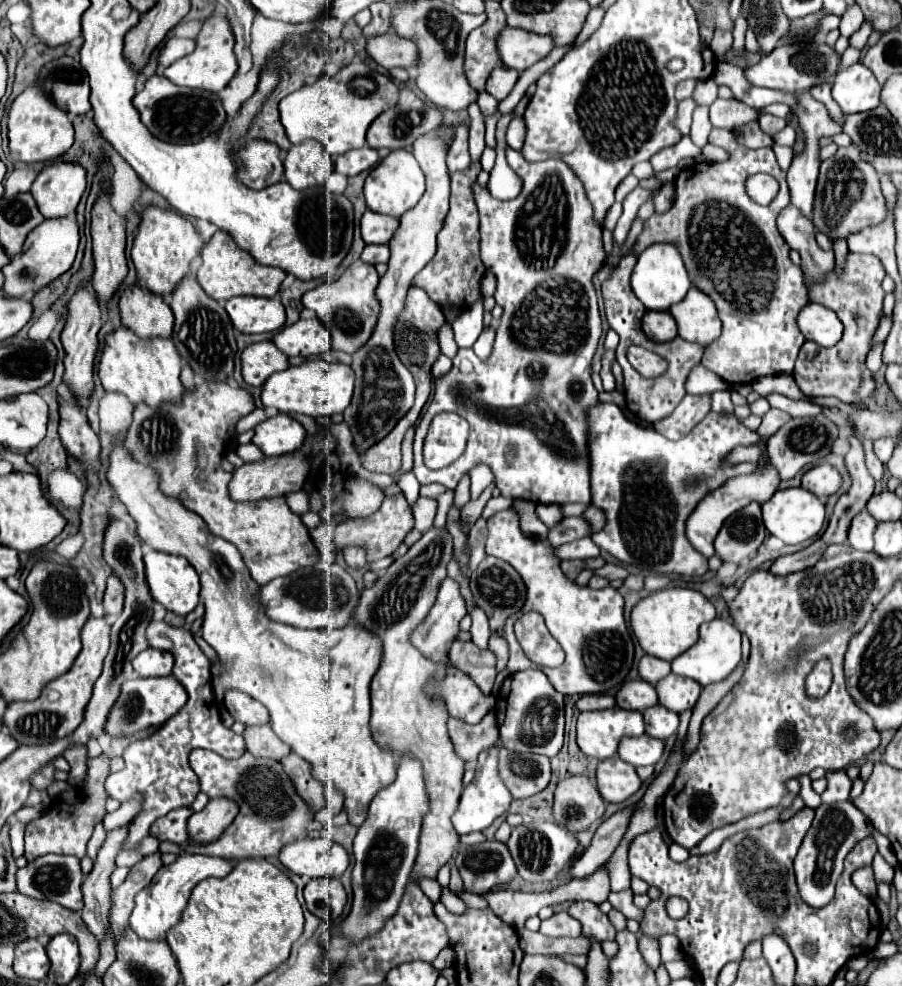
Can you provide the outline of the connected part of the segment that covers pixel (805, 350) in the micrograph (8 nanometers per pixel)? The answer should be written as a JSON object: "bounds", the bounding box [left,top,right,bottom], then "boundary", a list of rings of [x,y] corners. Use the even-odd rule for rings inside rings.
{"bounds":[793,251,885,405],"boundary":[[[849,251],[841,275],[837,275],[833,267],[827,273],[825,281],[809,285],[809,301],[833,309],[841,319],[845,331],[843,331],[843,339],[829,349],[817,347],[813,341],[803,343],[793,369],[793,377],[805,395],[837,397],[839,401],[851,405],[851,403],[859,403],[861,399],[873,393],[875,383],[871,379],[871,373],[867,373],[865,369],[865,357],[869,353],[871,337],[881,319],[881,305],[885,297],[885,291],[881,289],[883,277],[885,277],[885,269],[879,257]]]}

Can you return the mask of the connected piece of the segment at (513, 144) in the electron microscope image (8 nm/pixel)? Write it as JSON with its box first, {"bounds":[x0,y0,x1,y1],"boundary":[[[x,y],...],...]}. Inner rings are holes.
{"bounds":[507,117,525,151],"boundary":[[[515,117],[509,127],[507,127],[507,145],[515,151],[519,151],[523,147],[523,141],[525,141],[525,125],[523,125],[523,119]]]}

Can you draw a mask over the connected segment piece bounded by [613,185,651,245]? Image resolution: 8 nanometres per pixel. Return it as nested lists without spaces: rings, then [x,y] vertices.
[[[637,185],[637,187],[625,197],[625,201],[623,201],[623,215],[619,217],[619,223],[617,223],[615,231],[613,231],[613,239],[615,239],[617,245],[621,245],[621,243],[625,241],[625,237],[627,237],[627,233],[629,233],[629,229],[631,229],[631,223],[633,223],[635,217],[637,217],[637,207],[641,207],[649,197],[651,197],[651,189],[645,189],[645,187],[641,187],[641,185]]]

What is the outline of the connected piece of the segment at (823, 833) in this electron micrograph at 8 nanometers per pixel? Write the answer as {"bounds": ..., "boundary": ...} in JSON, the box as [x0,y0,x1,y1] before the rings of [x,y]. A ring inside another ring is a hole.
{"bounds":[793,801,873,907],"boundary":[[[841,801],[833,805],[821,805],[815,809],[815,819],[811,829],[807,831],[799,853],[793,861],[795,873],[797,873],[797,887],[801,899],[811,905],[811,907],[823,907],[833,899],[835,893],[835,881],[843,871],[843,859],[845,855],[867,835],[871,835],[873,825],[869,823],[867,817],[851,803],[851,801]]]}

